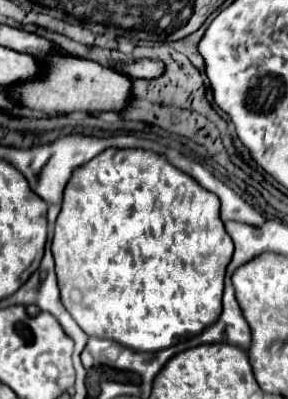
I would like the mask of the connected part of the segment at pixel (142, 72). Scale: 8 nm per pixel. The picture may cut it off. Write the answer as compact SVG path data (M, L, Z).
M143 59L143 61L137 61L137 63L125 65L121 71L125 71L131 77L153 79L153 77L157 77L157 75L163 73L163 65L159 61L153 61L153 59Z

